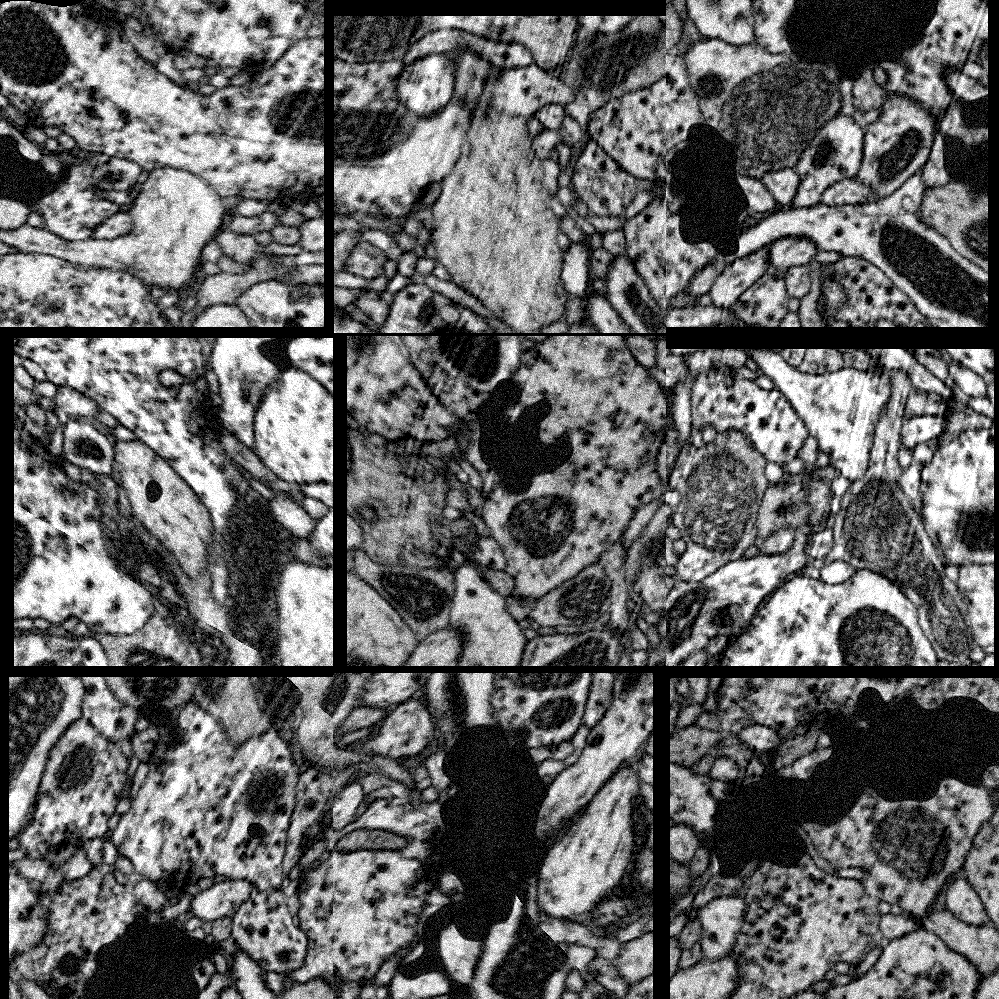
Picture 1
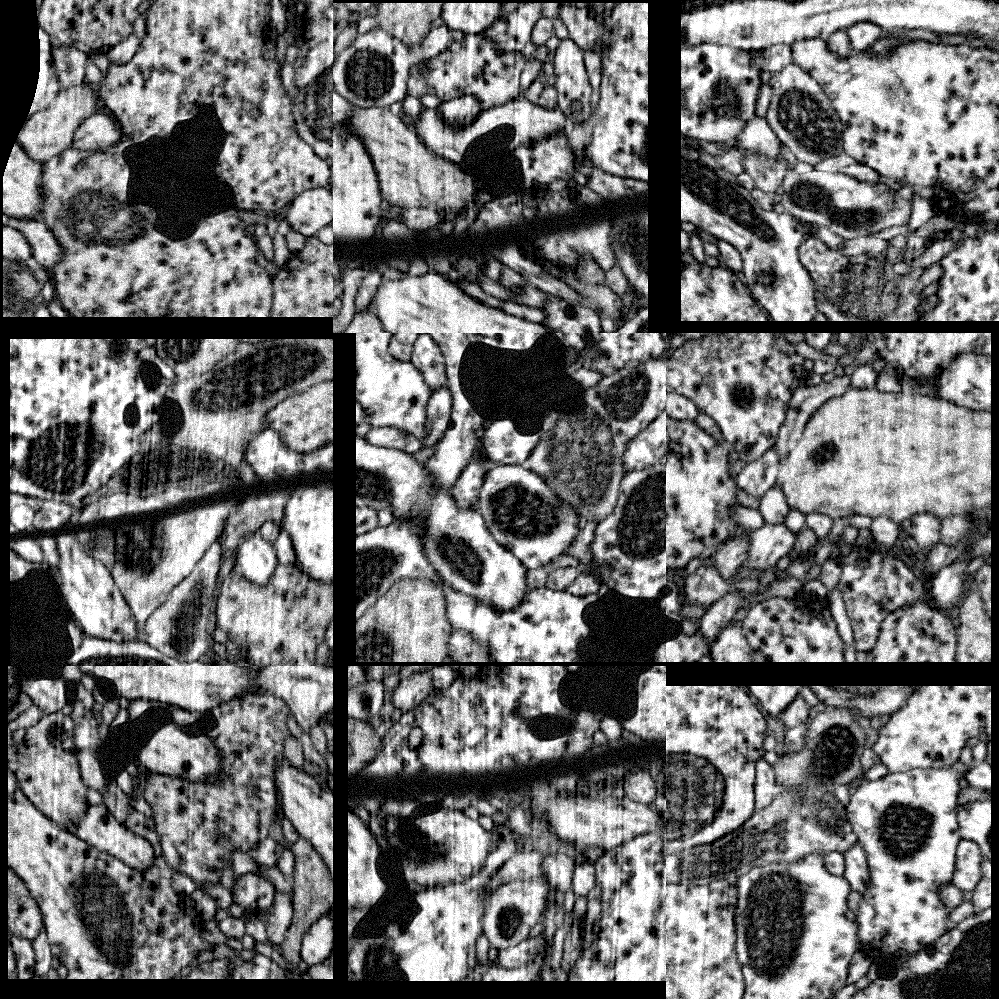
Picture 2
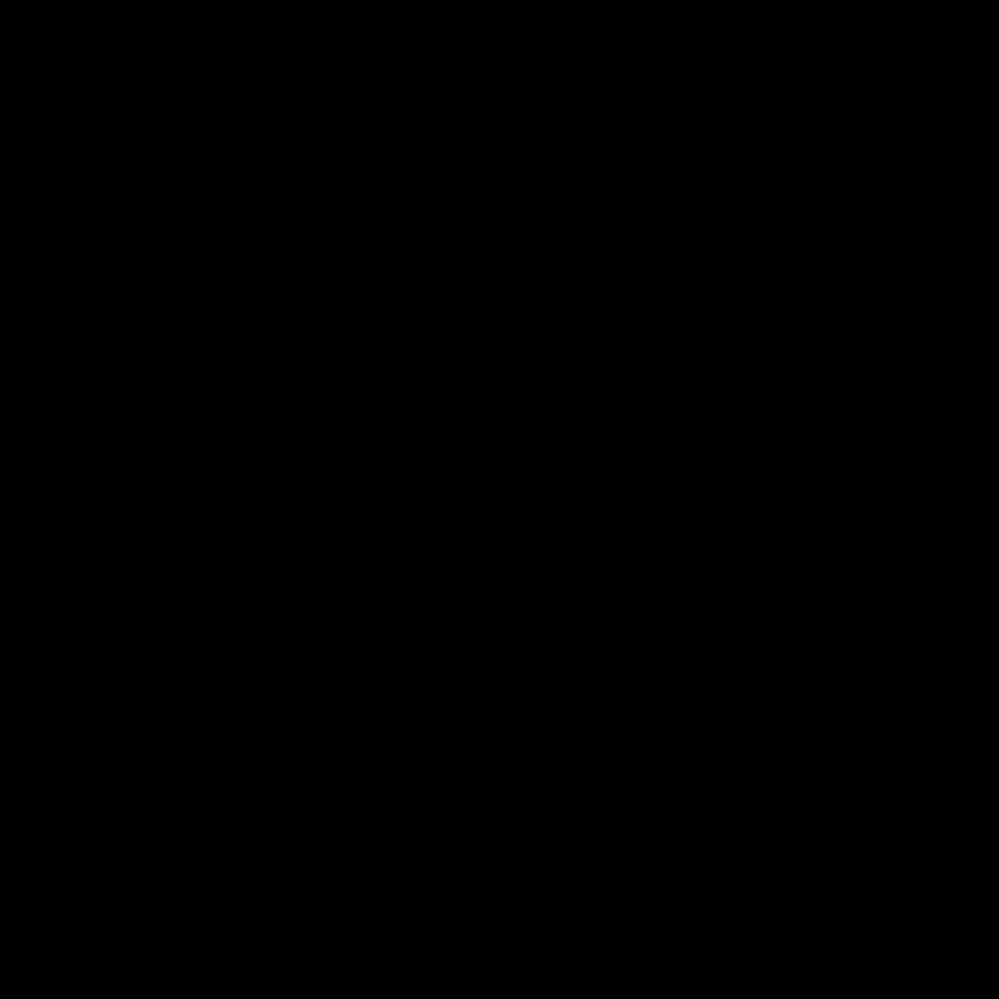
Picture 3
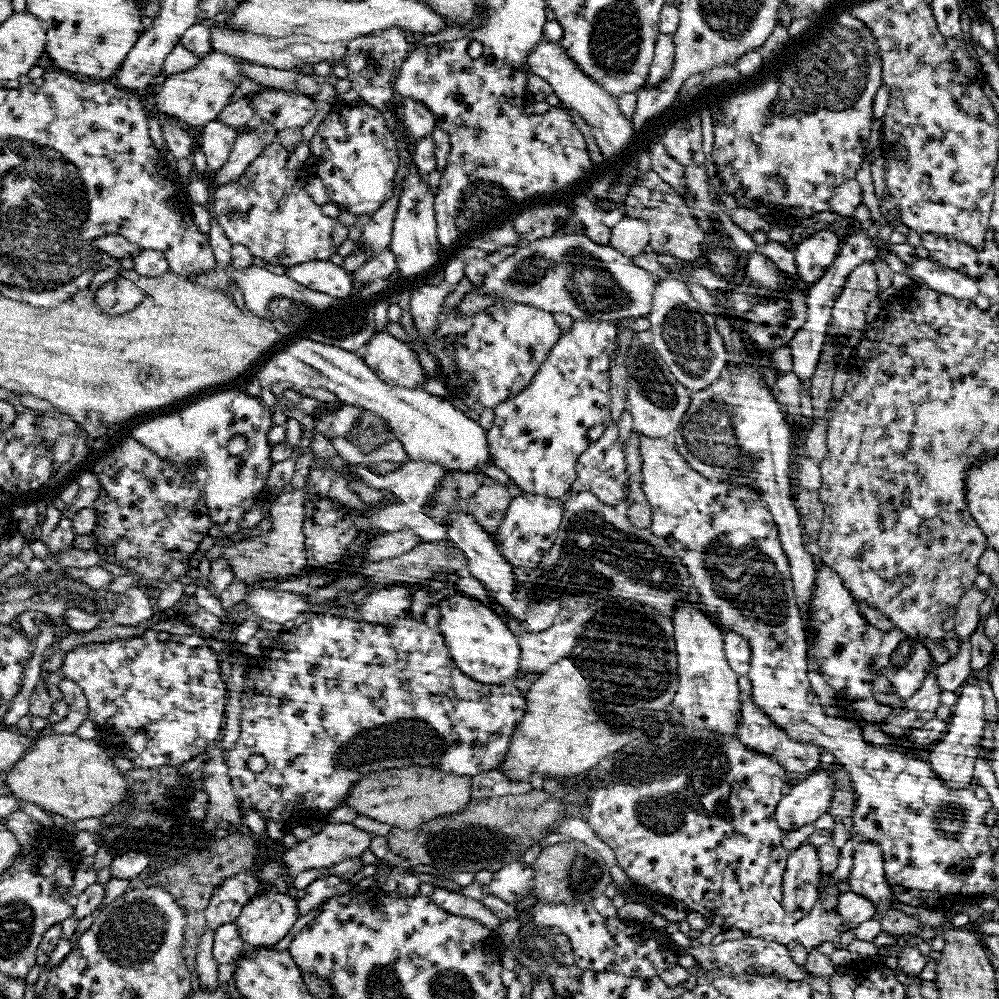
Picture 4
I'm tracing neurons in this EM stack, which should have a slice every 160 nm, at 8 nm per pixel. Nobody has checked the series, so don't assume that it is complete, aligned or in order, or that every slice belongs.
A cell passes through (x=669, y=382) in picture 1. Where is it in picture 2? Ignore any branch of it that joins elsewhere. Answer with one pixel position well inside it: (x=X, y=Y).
(x=705, y=586)

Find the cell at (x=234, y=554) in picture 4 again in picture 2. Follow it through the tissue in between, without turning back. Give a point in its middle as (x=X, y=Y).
(x=509, y=914)

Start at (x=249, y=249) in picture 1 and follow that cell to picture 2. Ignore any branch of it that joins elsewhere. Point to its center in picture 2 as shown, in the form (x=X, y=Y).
(x=527, y=864)

